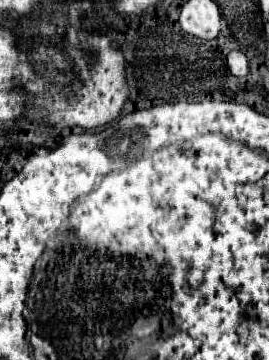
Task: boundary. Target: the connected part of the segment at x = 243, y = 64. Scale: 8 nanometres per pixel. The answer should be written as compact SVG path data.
M231 51L227 55L227 67L235 77L243 77L249 73L249 61L241 51Z

